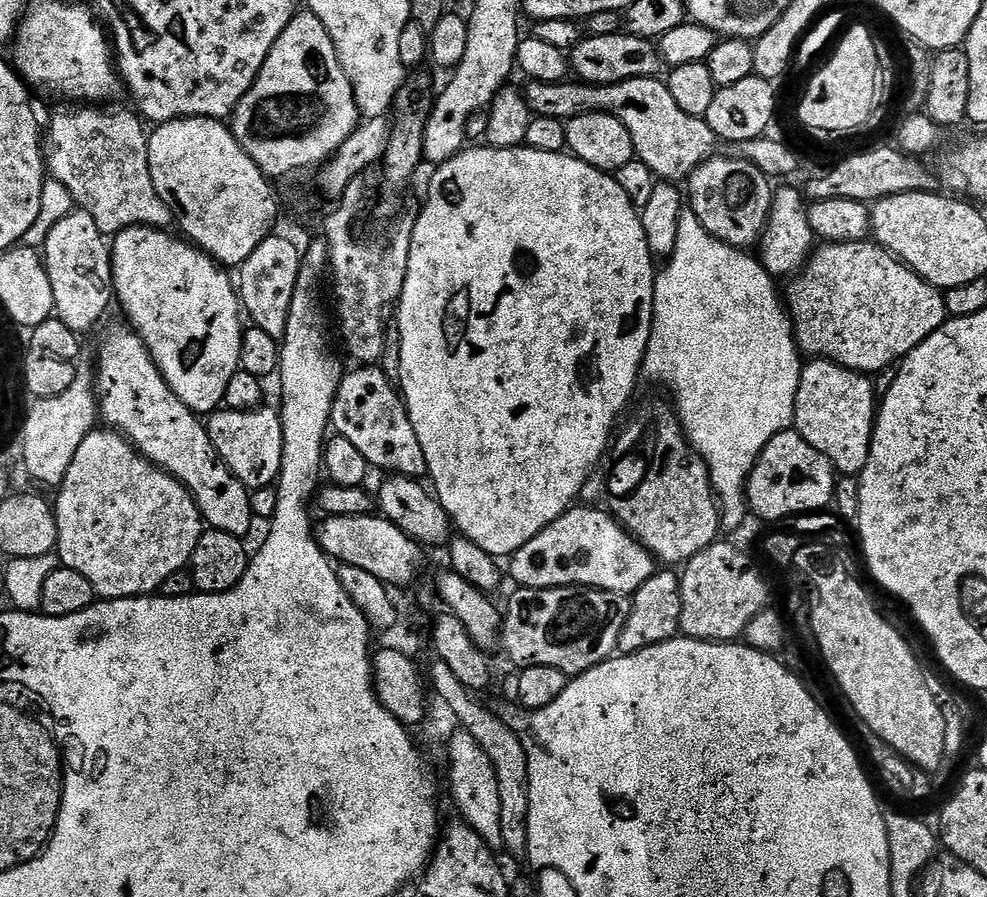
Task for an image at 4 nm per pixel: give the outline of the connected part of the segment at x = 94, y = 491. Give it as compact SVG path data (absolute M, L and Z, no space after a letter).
M94 430L78 446L70 470L55 493L56 552L61 565L78 570L94 586L97 597L105 600L131 600L159 593L170 574L185 571L191 565L194 546L206 530L196 500L180 481L141 456L119 432Z

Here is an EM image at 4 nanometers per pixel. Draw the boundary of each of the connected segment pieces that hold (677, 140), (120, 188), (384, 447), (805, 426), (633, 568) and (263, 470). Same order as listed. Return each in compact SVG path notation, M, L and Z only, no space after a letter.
M655 76L630 78L629 80L614 82L613 84L585 84L579 78L568 78L558 84L528 80L526 86L528 88L525 87L523 89L523 94L525 100L528 101L528 109L532 111L533 116L558 118L567 122L575 116L581 116L582 114L605 112L614 118L618 118L618 122L622 122L622 126L626 126L626 130L630 134L632 145L636 151L635 159L646 162L646 166L650 166L650 170L661 181L687 181L689 174L702 161L709 160L717 151L716 144L718 145L718 138L714 134L714 130L710 130L707 119L703 116L686 114L686 110L682 110L678 107L678 102L674 102L674 97L670 95L667 83Z
M64 106L46 124L46 168L51 179L62 182L72 195L73 205L86 211L103 234L115 234L127 228L171 229L174 224L172 211L158 198L154 178L150 178L148 137L141 117L131 107L116 106Z
M360 366L357 372L349 371L341 380L334 404L332 406L331 427L335 435L348 439L350 446L366 458L366 462L373 469L381 468L381 473L394 476L411 476L420 478L427 473L426 454L422 454L422 446L414 434L414 426L408 417L408 408L404 405L401 393L383 373L379 366Z
M819 358L809 359L801 367L792 419L794 431L818 454L826 454L841 477L859 477L866 466L877 411L878 389L865 373Z
M573 506L540 531L525 546L520 547L509 559L510 576L517 587L528 589L588 587L604 592L631 596L644 585L656 571L652 554L641 546L605 509Z
M261 406L241 410L221 407L207 417L208 437L220 461L227 466L230 474L249 490L271 488L275 485L282 464L282 422L275 407Z

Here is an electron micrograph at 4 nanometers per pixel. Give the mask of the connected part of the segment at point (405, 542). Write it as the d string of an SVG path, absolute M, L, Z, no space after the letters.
M379 514L324 516L321 521L321 524L317 523L314 528L316 542L325 556L337 565L358 566L358 570L374 574L374 578L378 578L386 586L408 584L415 578L416 571L420 568L421 545L402 530L398 530L394 522L385 520Z

